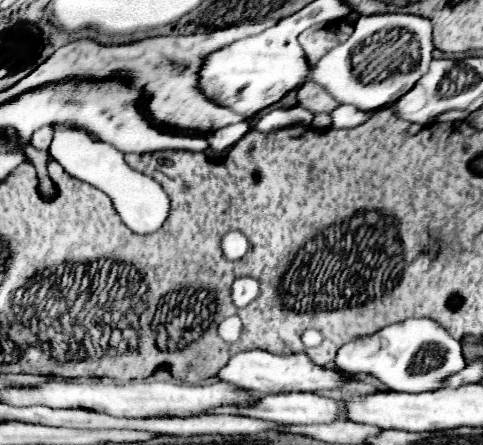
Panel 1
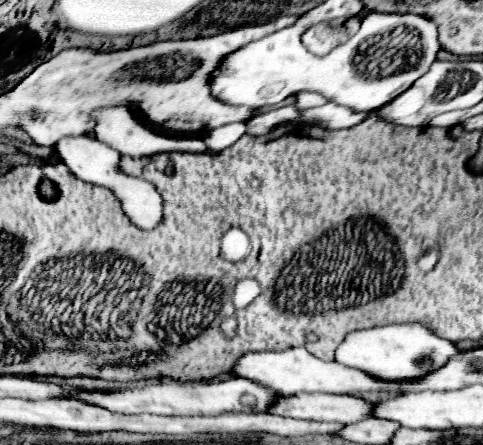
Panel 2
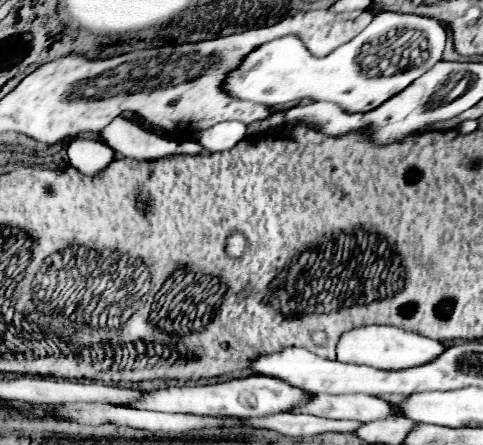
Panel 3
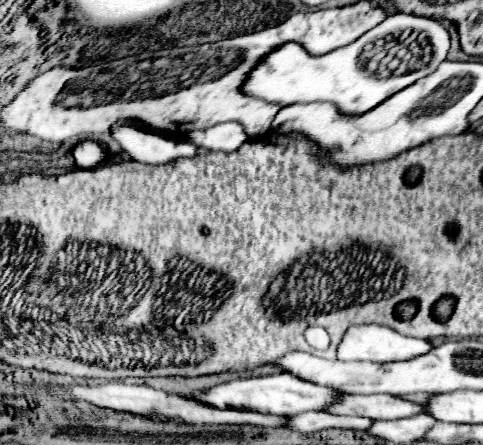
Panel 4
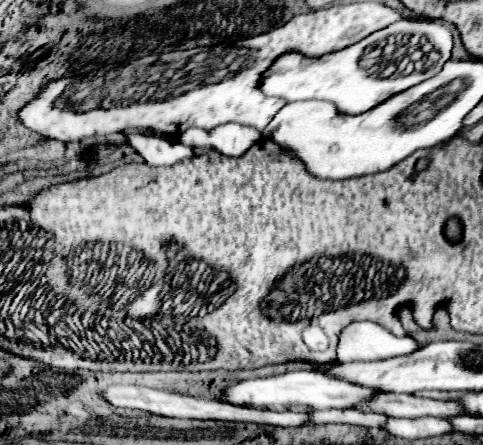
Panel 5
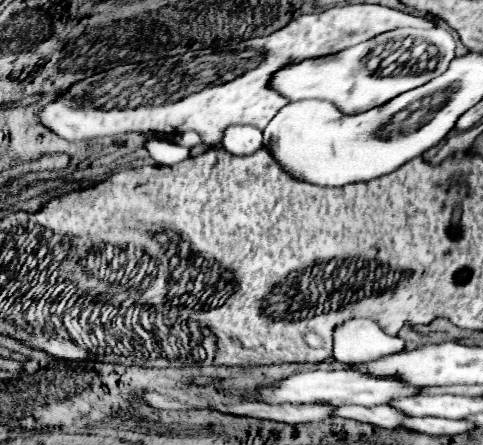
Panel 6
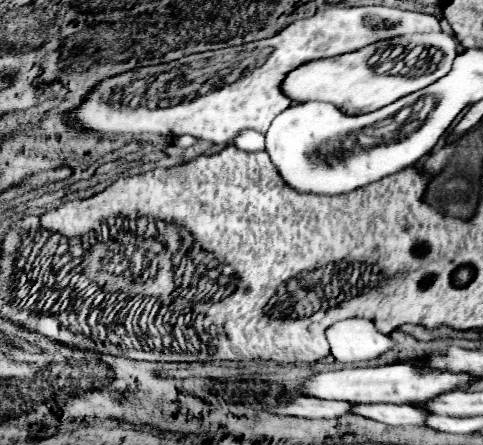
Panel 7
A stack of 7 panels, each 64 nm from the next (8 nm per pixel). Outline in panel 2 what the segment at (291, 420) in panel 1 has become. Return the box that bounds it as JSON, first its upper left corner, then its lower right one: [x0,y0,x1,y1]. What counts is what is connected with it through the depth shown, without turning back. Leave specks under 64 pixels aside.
[270,394,374,424]

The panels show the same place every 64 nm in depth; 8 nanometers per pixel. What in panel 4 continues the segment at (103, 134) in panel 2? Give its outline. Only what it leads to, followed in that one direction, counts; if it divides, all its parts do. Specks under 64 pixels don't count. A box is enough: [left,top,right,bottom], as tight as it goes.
[112,126,196,164]

